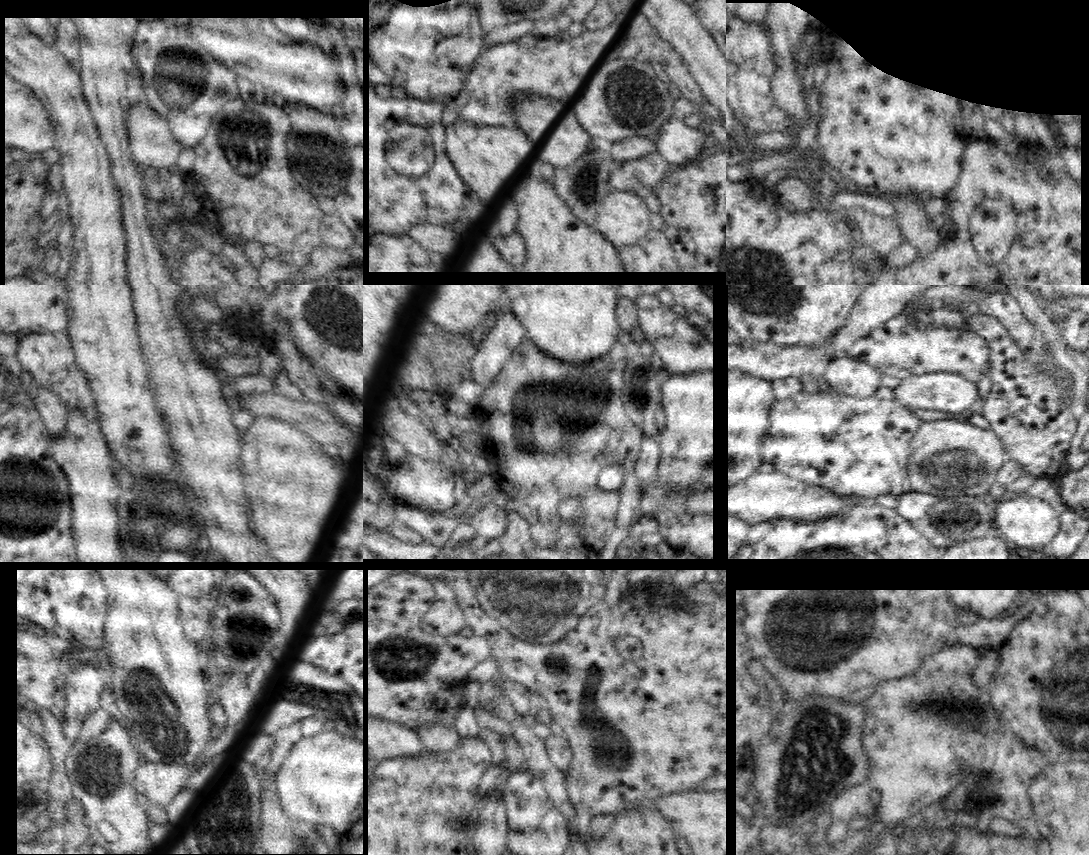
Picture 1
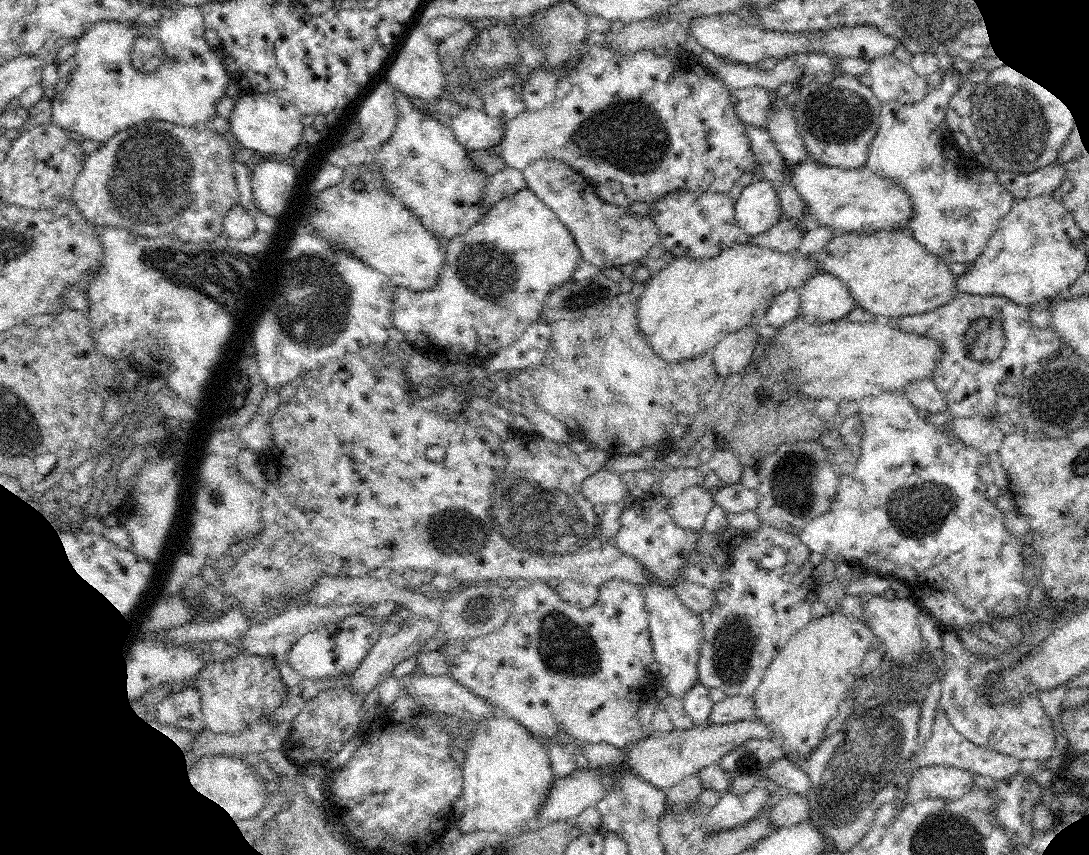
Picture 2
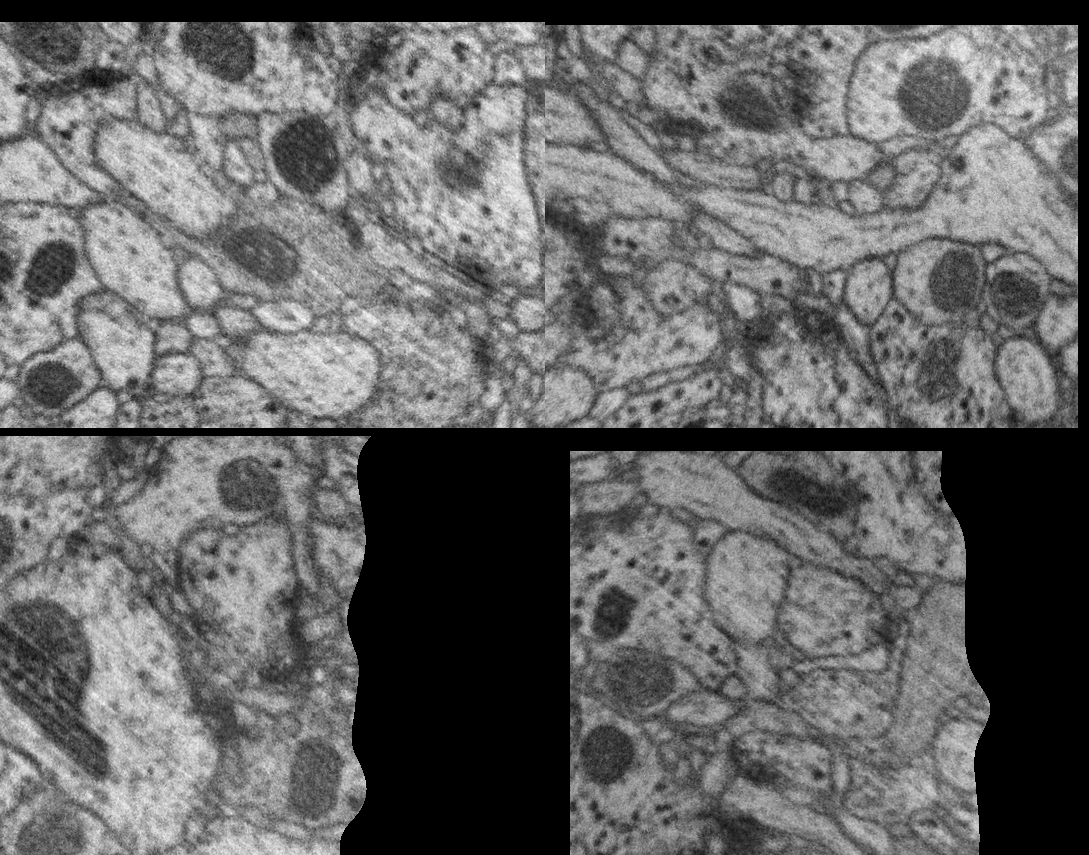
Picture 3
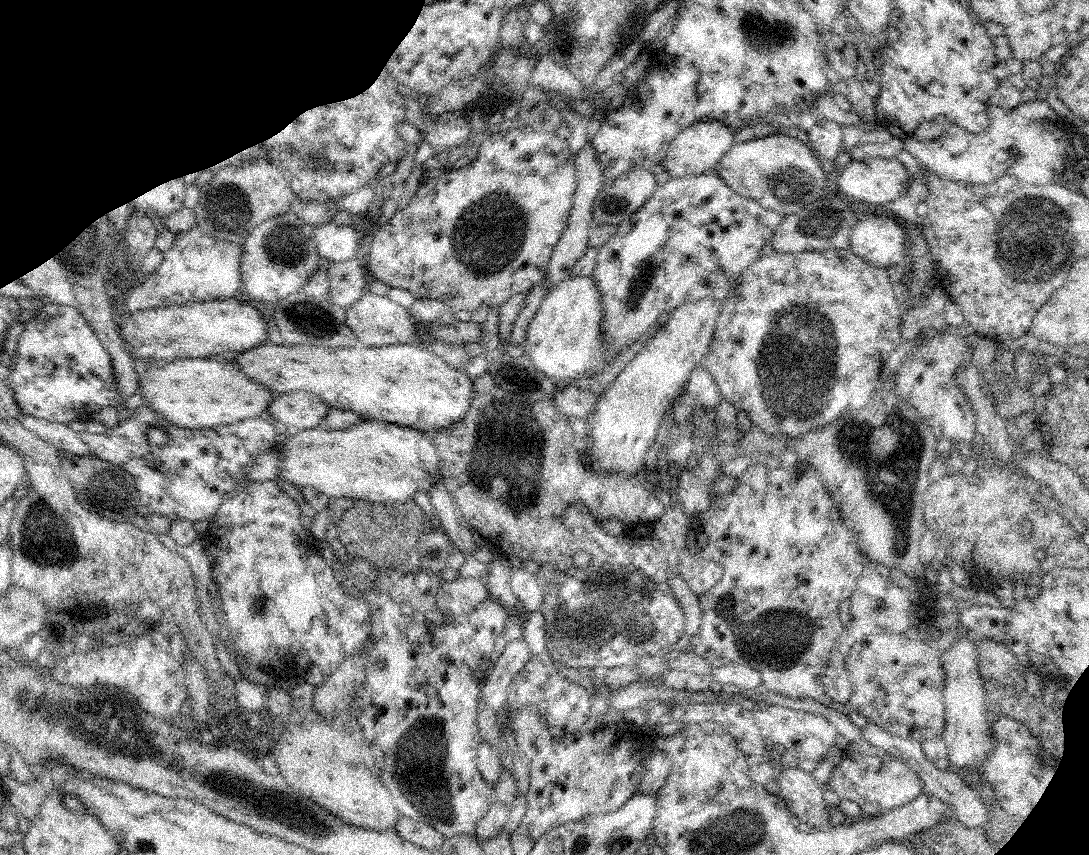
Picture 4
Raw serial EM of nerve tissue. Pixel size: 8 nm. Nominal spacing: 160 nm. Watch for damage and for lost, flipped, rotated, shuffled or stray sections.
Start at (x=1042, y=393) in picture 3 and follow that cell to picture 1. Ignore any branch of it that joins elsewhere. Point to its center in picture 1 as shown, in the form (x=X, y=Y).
(x=1030, y=522)

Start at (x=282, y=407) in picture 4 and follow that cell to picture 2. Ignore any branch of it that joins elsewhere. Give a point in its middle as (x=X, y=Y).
(x=822, y=297)

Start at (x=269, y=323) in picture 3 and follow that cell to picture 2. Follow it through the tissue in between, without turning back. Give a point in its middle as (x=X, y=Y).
(x=735, y=350)

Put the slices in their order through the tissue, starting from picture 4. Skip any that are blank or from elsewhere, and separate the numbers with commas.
4, 1, 2, 3

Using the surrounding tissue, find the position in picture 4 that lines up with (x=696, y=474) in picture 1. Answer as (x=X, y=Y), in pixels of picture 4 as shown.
(x=637, y=367)

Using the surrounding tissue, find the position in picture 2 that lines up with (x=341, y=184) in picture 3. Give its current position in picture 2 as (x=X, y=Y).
(x=767, y=476)

